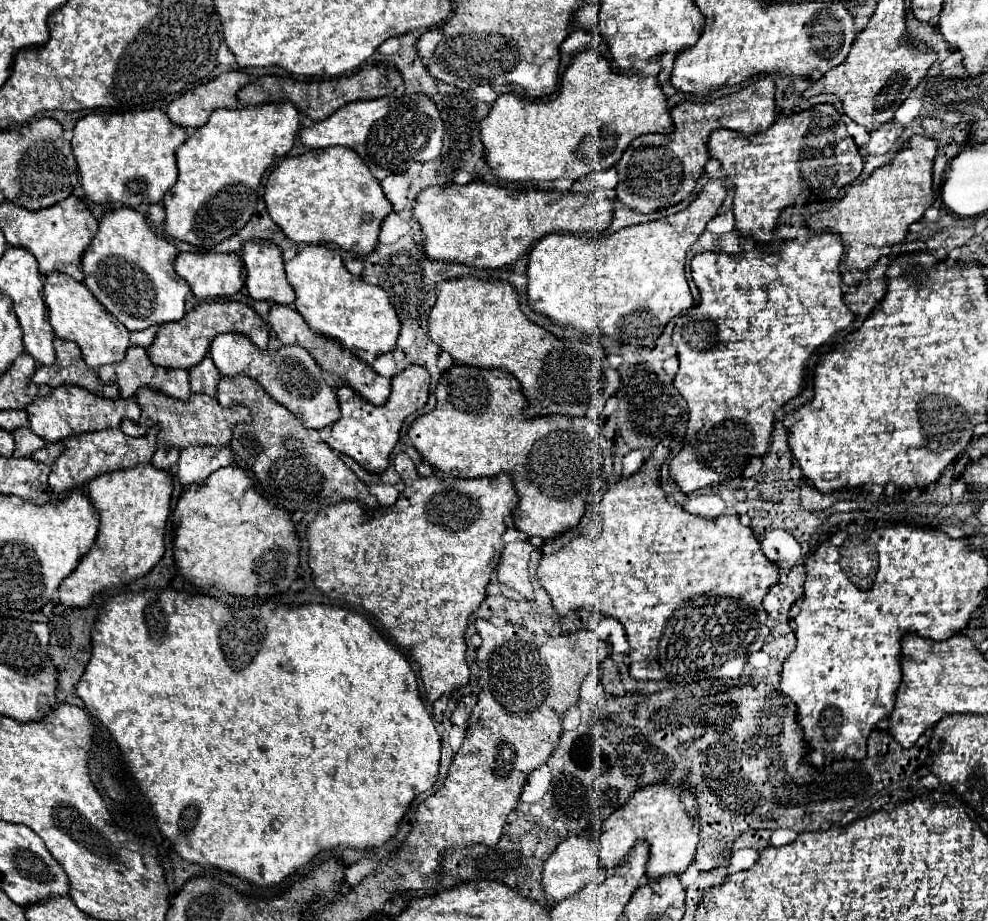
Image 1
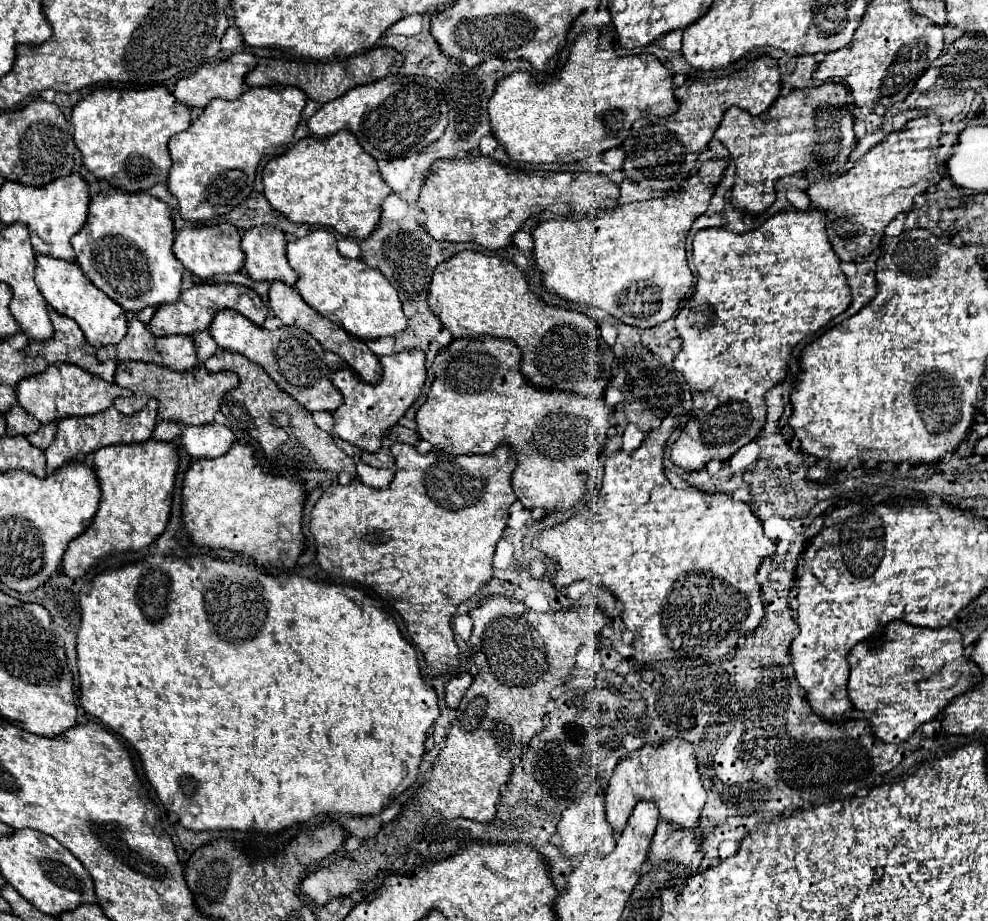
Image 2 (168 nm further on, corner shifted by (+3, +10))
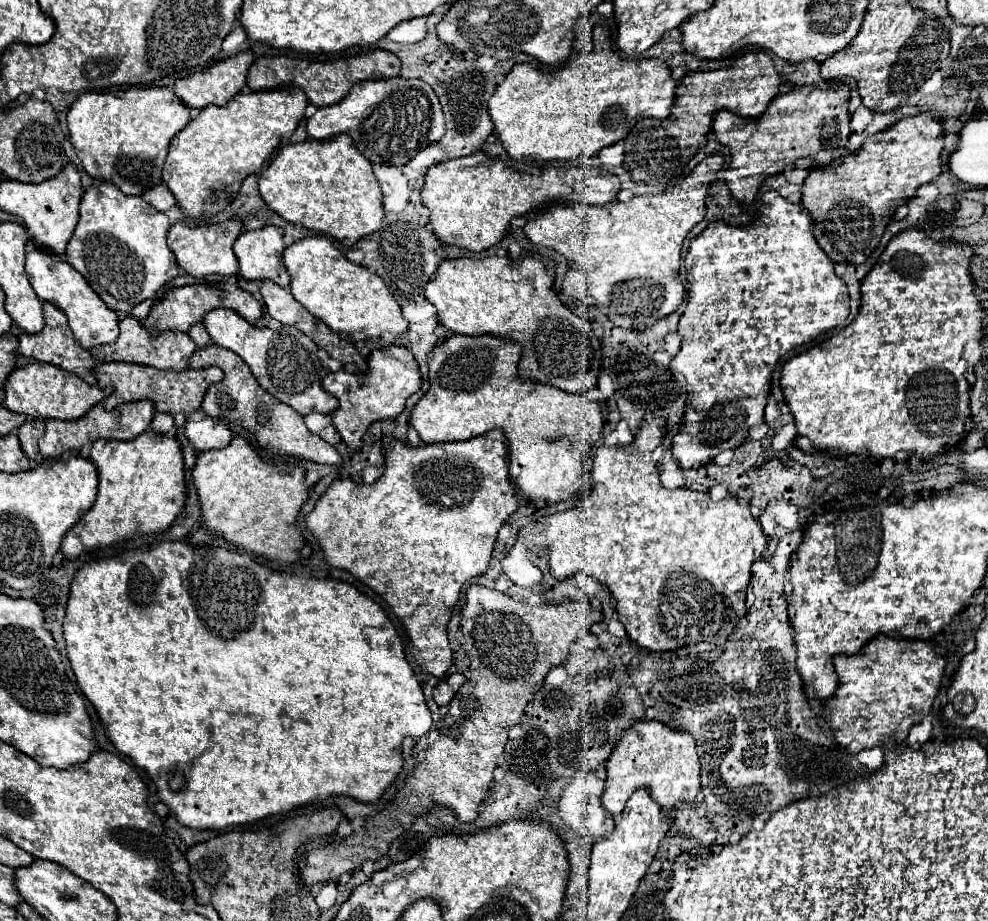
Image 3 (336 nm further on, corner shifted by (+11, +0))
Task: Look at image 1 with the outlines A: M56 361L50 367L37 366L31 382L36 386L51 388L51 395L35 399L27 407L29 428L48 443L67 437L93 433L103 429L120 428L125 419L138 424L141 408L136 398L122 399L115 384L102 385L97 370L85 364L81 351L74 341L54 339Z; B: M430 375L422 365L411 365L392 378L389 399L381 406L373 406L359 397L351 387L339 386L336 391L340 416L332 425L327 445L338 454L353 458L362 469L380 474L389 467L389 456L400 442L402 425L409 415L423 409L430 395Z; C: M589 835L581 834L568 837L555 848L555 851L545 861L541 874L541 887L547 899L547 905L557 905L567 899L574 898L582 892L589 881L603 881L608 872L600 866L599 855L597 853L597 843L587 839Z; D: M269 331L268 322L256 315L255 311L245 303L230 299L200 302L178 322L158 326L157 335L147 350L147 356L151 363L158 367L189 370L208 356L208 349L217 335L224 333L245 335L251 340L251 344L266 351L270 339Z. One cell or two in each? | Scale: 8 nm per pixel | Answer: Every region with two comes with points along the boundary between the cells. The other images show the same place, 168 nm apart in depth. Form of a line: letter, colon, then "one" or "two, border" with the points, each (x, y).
A: two, border (51, 389), (62, 384), (74, 384), (93, 394), (106, 398), (116, 398), (119, 396)
B: one
C: one
D: one

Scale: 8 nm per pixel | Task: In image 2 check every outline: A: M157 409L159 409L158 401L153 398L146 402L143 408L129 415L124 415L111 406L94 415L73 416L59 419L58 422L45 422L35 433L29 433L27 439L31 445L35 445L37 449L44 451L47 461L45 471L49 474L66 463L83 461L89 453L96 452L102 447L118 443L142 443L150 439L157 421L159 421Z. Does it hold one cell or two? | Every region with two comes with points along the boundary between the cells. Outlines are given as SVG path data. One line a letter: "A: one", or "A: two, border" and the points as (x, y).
A: two, border (57, 422), (53, 438), (43, 450)

